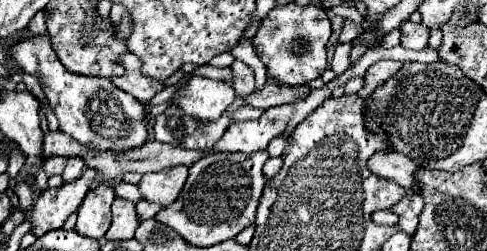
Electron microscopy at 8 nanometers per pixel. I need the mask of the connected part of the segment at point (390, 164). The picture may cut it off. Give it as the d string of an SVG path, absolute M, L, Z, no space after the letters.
M378 152L370 158L368 166L372 168L374 174L380 174L382 178L390 178L396 184L400 184L402 188L412 188L412 190L420 192L420 186L418 186L418 180L416 180L418 164L412 162L410 158L406 158L404 154Z

